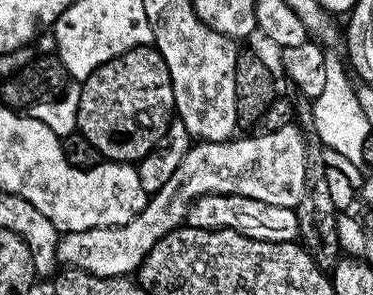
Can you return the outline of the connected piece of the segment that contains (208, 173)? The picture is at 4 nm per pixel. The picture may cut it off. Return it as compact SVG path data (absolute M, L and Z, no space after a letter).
M290 124L278 131L261 132L260 137L244 137L241 141L229 139L193 144L182 159L178 171L174 171L170 183L166 183L166 187L149 196L147 207L133 221L125 225L115 225L112 229L91 229L63 234L56 248L57 262L69 269L81 269L99 277L126 277L135 274L154 247L154 243L158 243L158 239L162 239L170 231L181 228L188 216L189 205L205 193L237 193L250 199L262 199L262 203L274 203L274 207L295 209L304 195L306 168L304 134L296 128L295 124Z

